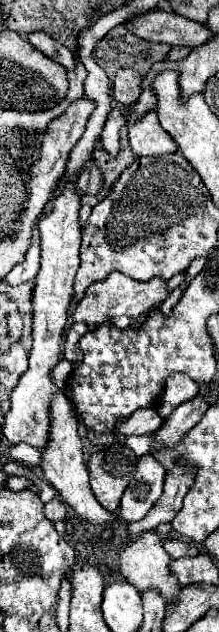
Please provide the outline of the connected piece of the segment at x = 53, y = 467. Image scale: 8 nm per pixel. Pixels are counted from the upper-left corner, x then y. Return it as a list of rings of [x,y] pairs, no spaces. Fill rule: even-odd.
[[[59,392],[51,404],[51,438],[49,438],[49,444],[45,446],[43,450],[43,460],[41,460],[41,468],[43,468],[43,474],[47,478],[47,482],[51,482],[57,492],[63,496],[63,500],[75,510],[77,516],[81,516],[83,520],[91,522],[91,524],[97,524],[97,526],[107,526],[107,524],[113,524],[117,520],[117,514],[115,512],[109,512],[105,510],[93,496],[93,490],[91,486],[87,484],[87,466],[83,462],[83,452],[81,452],[81,440],[79,440],[79,434],[77,434],[77,416],[73,412],[73,406],[69,402],[69,398],[65,398],[63,392]]]

